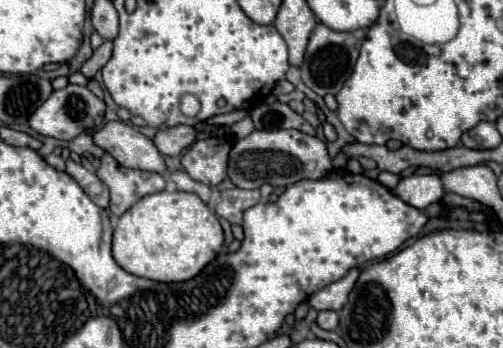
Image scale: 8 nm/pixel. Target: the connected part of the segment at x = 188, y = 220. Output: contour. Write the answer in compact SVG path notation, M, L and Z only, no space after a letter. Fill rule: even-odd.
M159 191L145 195L119 217L113 233L113 257L131 275L159 283L181 283L197 277L217 257L223 241L219 217L195 193Z

